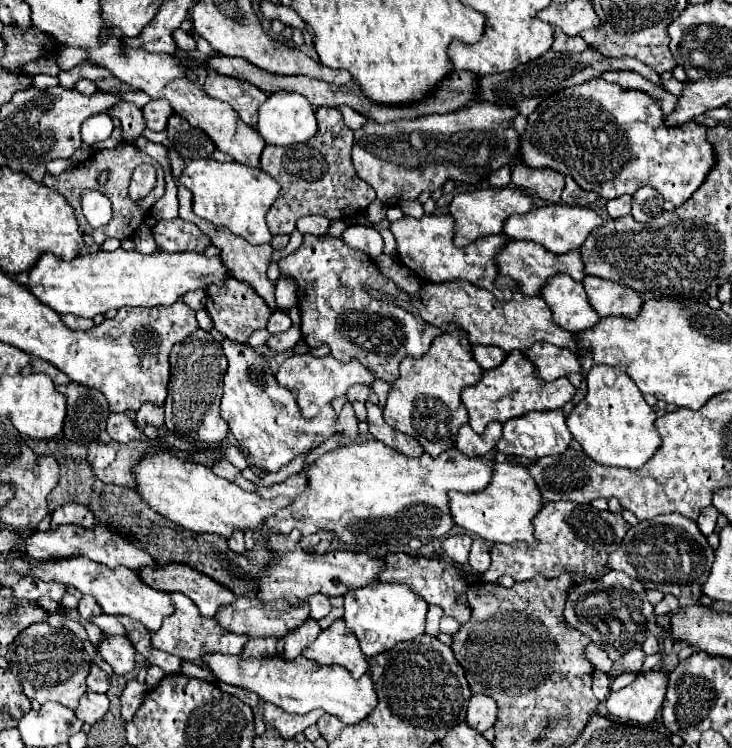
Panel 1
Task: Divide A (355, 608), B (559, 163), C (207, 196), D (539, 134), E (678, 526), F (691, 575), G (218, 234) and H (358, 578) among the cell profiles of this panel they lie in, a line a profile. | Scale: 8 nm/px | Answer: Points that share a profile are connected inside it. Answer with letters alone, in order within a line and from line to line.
A
B D
C
E F
G
H

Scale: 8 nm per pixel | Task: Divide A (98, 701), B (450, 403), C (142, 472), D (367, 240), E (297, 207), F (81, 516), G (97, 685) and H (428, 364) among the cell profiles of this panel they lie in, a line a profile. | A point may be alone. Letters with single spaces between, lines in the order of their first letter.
A
B H
C
D
E
F
G

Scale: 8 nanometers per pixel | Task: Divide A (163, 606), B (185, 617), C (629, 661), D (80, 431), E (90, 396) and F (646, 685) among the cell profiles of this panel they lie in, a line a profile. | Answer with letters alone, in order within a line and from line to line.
A
B
C
D E
F

